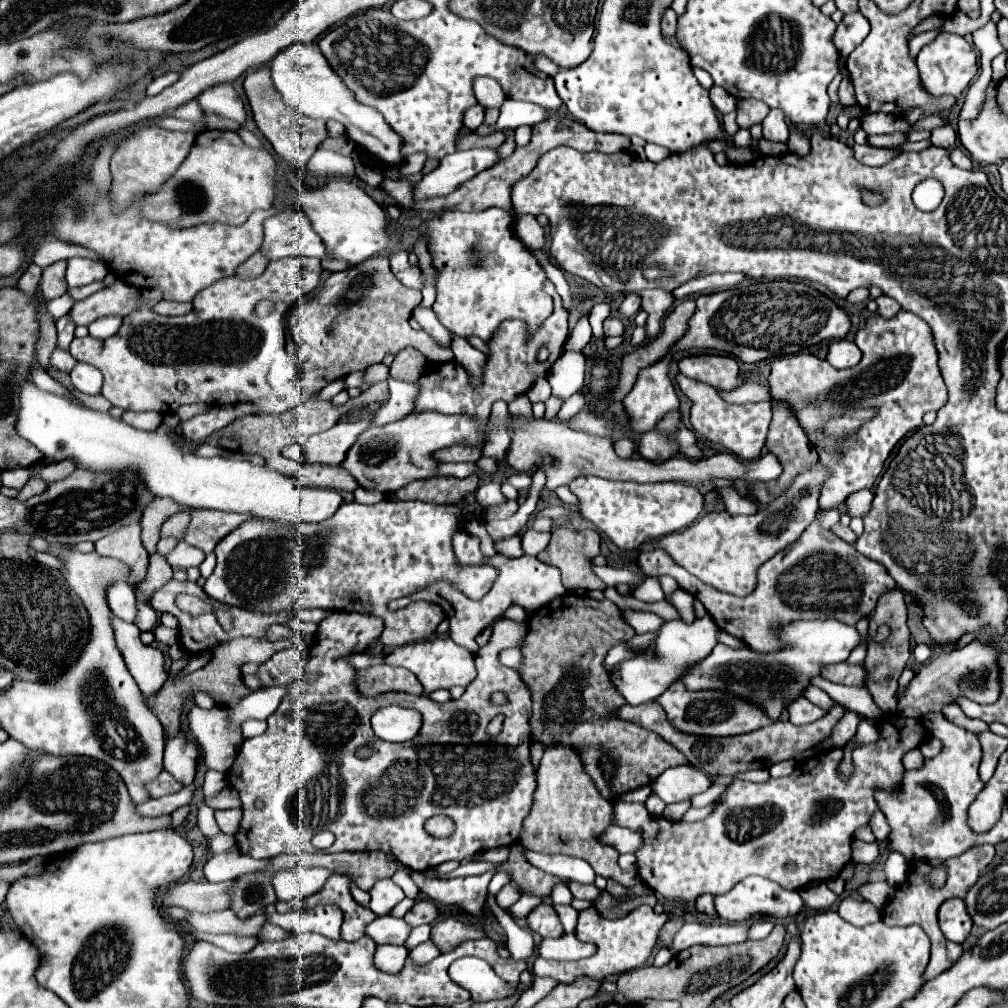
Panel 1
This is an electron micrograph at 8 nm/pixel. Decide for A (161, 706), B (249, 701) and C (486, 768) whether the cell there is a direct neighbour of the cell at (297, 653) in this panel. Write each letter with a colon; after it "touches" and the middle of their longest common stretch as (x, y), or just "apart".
A: touches (276, 652)
B: touches (274, 686)
C: touches (305, 659)

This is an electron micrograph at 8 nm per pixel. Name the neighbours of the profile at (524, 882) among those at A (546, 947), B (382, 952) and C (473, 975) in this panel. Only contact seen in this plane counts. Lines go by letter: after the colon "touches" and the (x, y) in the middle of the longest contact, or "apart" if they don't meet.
A: apart
B: apart
C: apart

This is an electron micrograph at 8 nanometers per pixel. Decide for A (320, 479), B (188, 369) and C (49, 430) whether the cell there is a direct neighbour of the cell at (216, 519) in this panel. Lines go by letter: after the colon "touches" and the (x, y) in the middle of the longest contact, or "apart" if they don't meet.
A: apart
B: apart
C: touches (224, 510)

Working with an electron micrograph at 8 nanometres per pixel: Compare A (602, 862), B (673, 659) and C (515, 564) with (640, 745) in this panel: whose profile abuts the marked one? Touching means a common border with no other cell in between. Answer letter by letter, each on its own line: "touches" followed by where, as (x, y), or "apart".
A: touches (583, 766)
B: touches (615, 687)
C: touches (550, 602)

